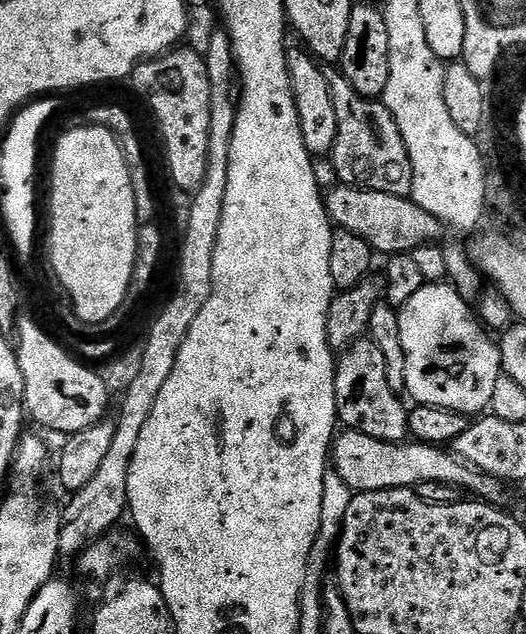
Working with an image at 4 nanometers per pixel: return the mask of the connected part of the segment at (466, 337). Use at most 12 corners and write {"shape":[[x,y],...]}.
{"shape":[[427,283],[401,306],[406,393],[481,414],[502,350],[471,302]]}

